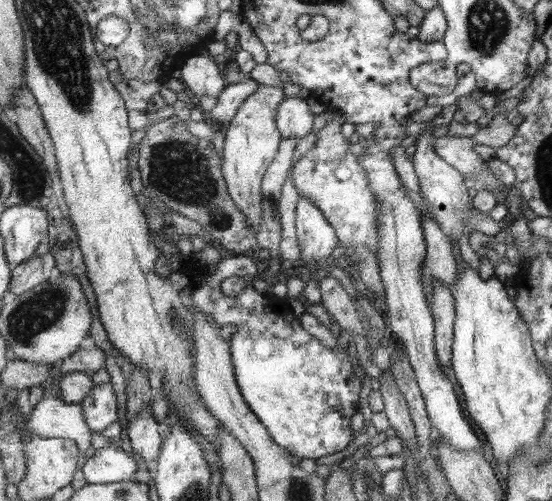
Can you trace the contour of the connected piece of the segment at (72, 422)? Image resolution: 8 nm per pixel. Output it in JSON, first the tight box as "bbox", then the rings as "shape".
{"bbox":[27,396,93,452],"shape":[[[55,396],[43,397],[27,416],[27,430],[35,437],[77,442],[81,451],[91,452],[93,431],[85,423],[81,404],[67,404]]]}

